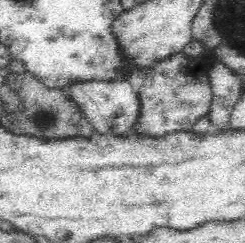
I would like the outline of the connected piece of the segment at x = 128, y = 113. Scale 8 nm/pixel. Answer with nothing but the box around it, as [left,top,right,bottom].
[66,81,141,137]

